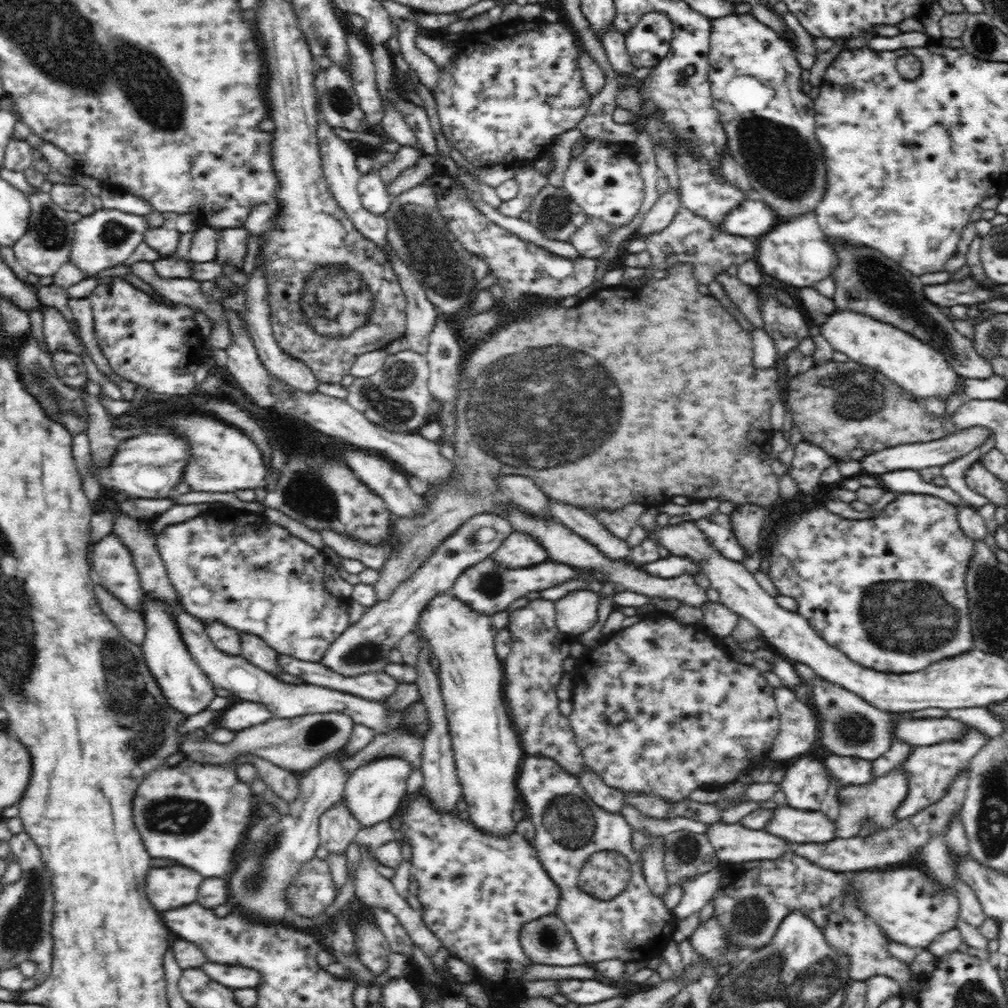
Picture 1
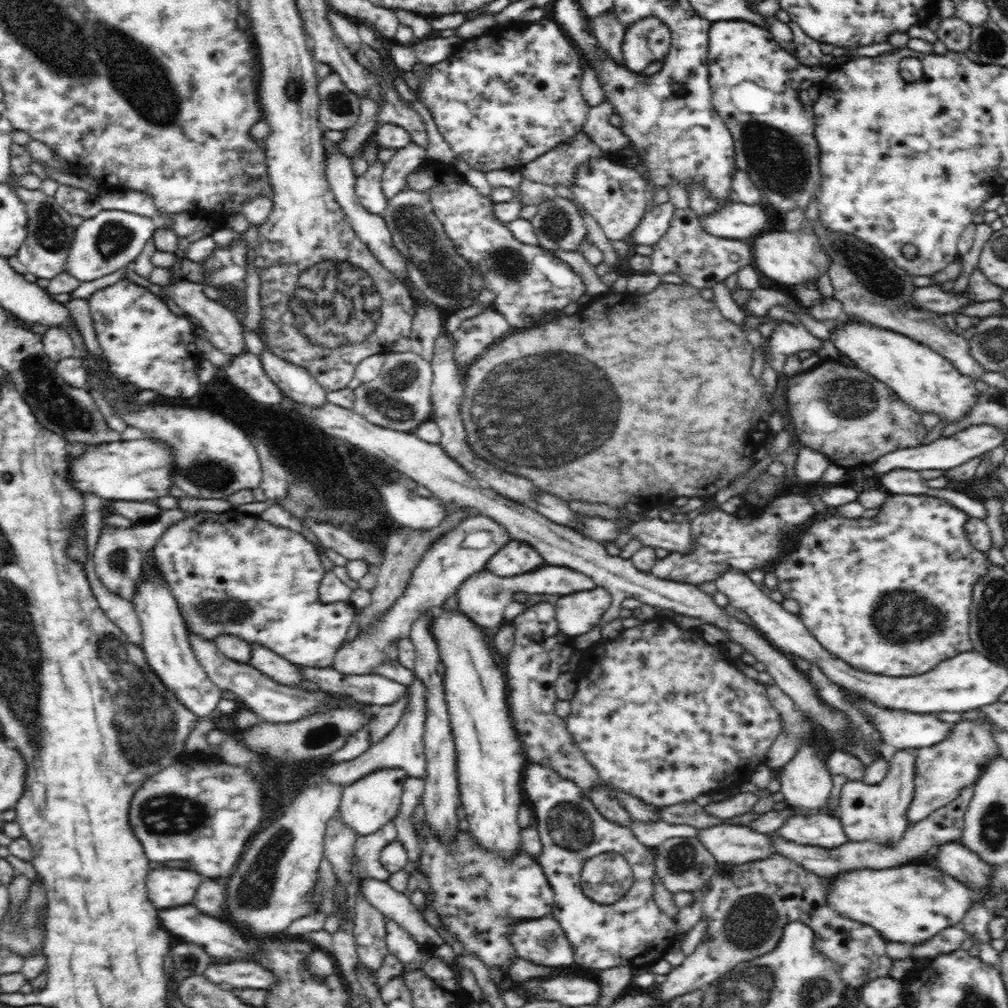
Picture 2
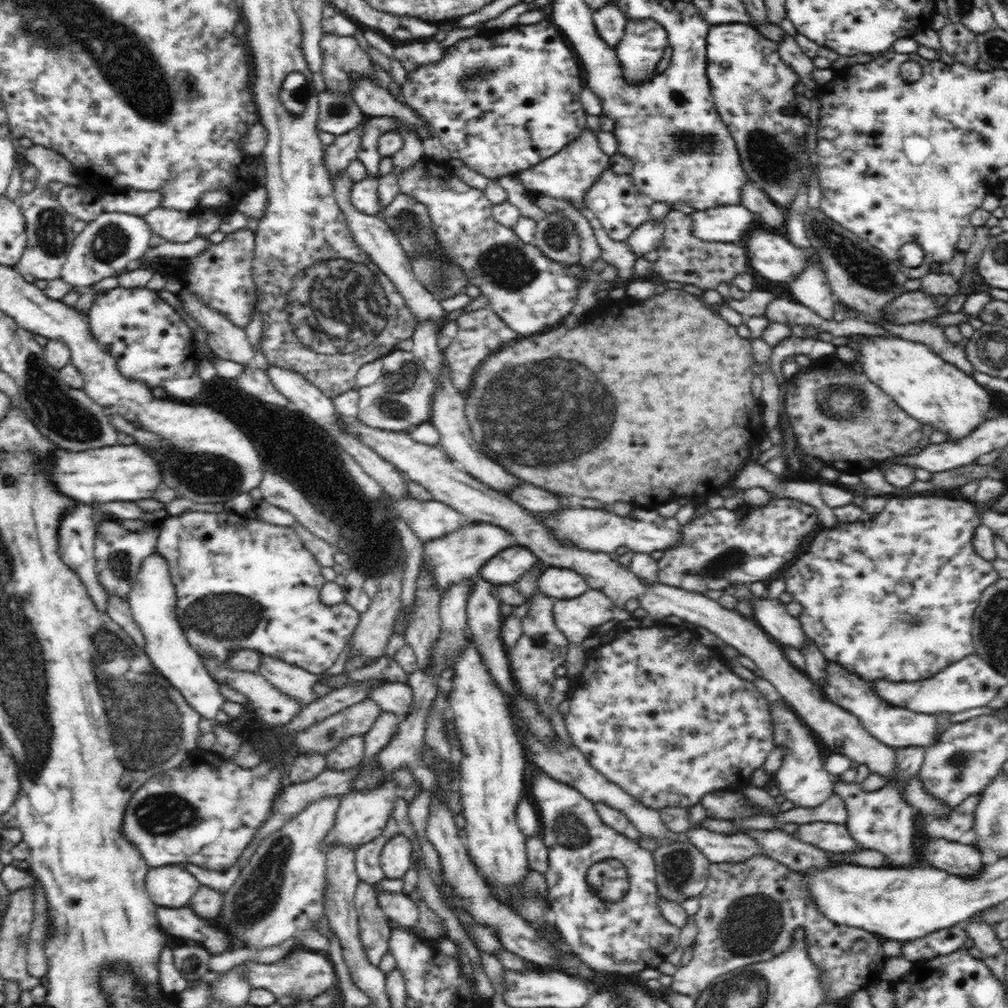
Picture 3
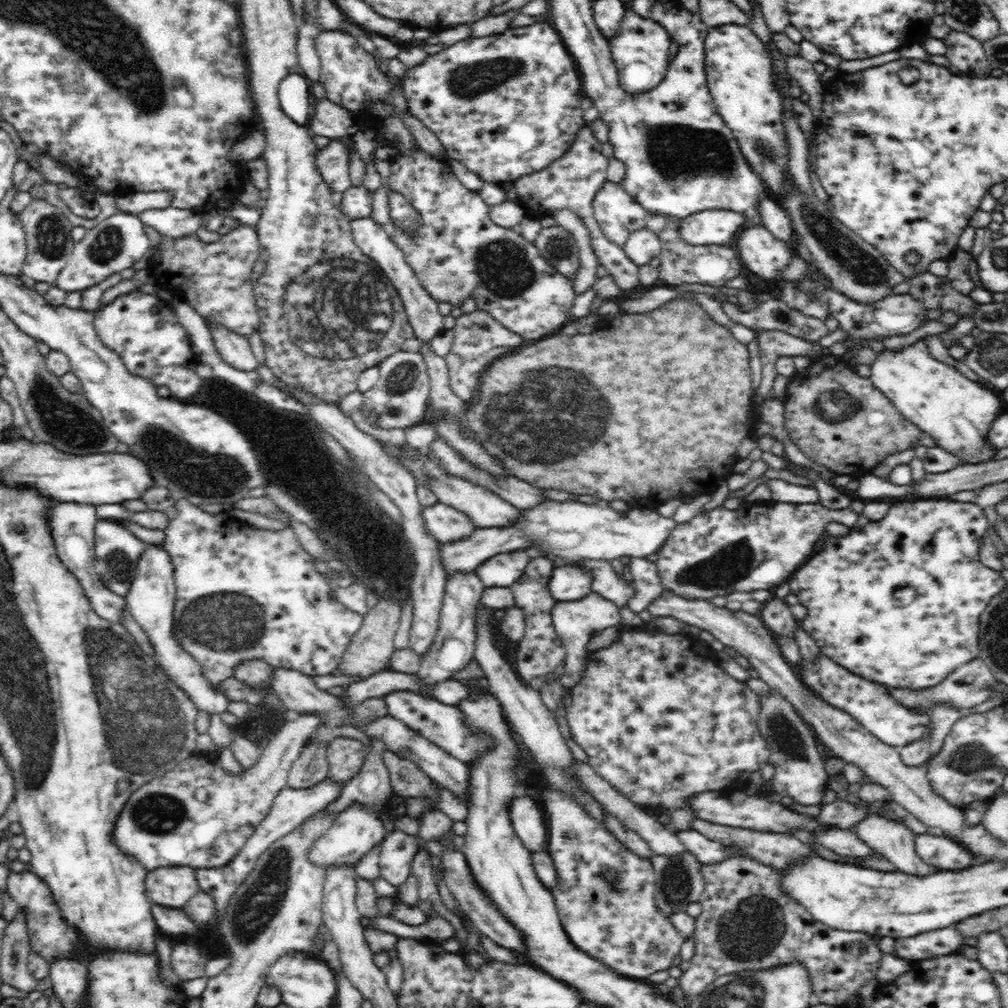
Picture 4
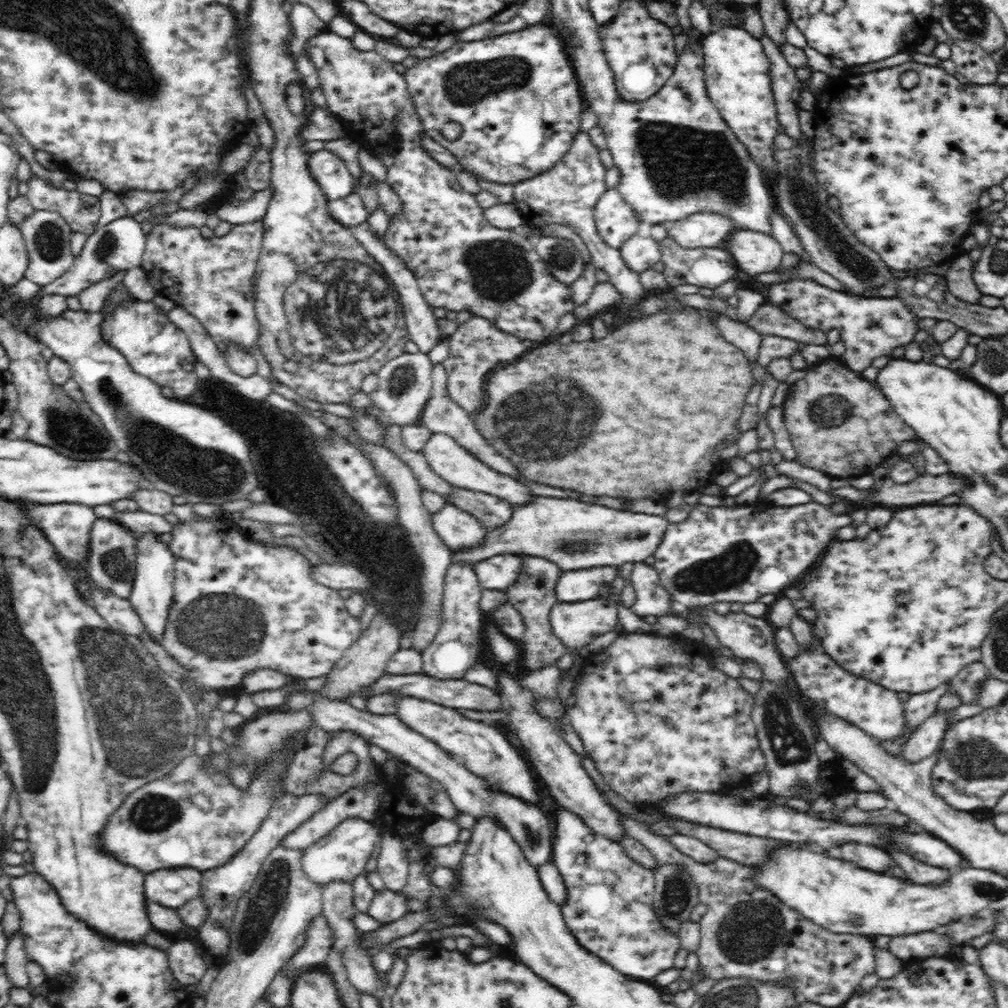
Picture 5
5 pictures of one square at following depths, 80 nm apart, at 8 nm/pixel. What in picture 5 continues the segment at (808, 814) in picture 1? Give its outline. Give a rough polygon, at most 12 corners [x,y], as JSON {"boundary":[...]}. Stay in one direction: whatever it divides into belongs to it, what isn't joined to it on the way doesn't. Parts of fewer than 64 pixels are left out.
{"boundary":[[846,842],[834,854],[885,874],[897,864],[880,847]]}

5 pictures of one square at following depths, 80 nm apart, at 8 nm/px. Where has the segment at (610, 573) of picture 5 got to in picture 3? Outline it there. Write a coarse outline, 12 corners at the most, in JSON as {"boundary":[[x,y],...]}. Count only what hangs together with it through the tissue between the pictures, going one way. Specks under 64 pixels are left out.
{"boundary":[[546,566],[539,592],[553,600],[589,589],[573,569]]}

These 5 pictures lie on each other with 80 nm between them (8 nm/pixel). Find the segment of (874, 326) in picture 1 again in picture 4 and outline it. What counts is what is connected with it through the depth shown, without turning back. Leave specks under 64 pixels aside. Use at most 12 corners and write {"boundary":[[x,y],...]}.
{"boundary":[[884,349],[870,380],[960,465],[994,460],[1004,407],[934,359]]}

